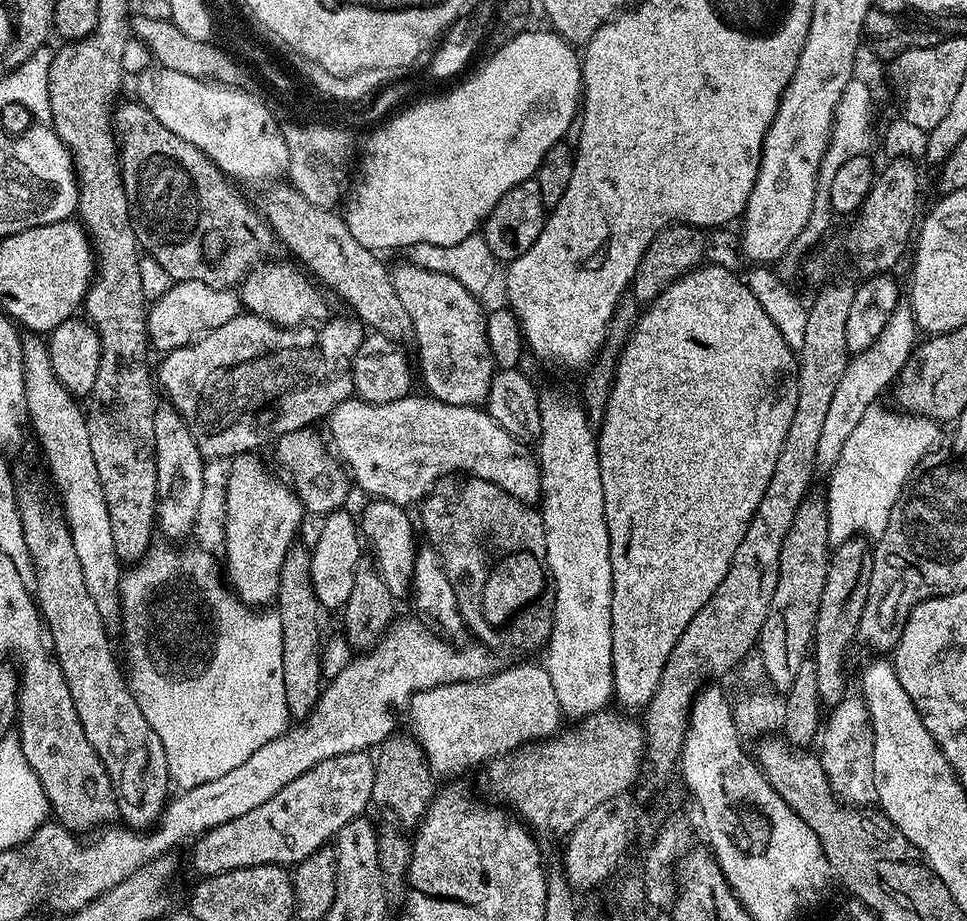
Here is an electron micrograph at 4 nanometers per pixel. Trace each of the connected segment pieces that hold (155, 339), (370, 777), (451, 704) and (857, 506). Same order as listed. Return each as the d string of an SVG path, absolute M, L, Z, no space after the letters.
M181 280L158 300L151 301L146 312L148 338L153 349L167 354L175 348L186 347L208 332L218 330L242 312L240 297L226 288L206 286L197 280Z
M367 751L347 752L329 760L318 762L306 774L294 778L270 802L262 802L254 810L242 814L242 818L234 818L217 828L211 828L195 841L192 850L192 868L197 877L217 876L226 874L230 870L249 868L259 864L279 864L281 866L295 866L301 864L310 854L319 848L325 847L340 833L346 822L363 817L367 808L372 804L372 791L374 790L374 774L376 761Z
M520 664L514 668L506 668L494 672L486 680L463 680L457 684L443 684L437 688L431 688L428 692L419 692L418 695L412 697L412 703L406 709L406 720L412 723L410 729L411 735L414 737L420 749L424 752L424 758L428 762L428 769L432 771L433 777L440 778L440 776L452 776L448 778L456 778L459 772L464 772L467 768L472 768L475 764L481 766L487 765L489 762L497 759L507 757L509 754L516 751L518 748L523 748L525 744L539 742L545 738L551 738L561 731L562 713L560 711L560 703L558 696L554 694L554 682L550 682L550 674L547 667L536 664Z
M873 406L866 410L866 414L862 414L858 426L850 433L846 446L842 446L842 454L838 454L838 462L827 477L827 480L829 479L828 496L826 495L829 545L841 544L853 539L857 534L863 534L868 538L879 538L886 530L890 510L896 505L904 483L910 478L920 459L931 452L941 439L940 432L936 429L939 428L937 421L927 420L924 416L905 414L891 407L890 409L880 407Z

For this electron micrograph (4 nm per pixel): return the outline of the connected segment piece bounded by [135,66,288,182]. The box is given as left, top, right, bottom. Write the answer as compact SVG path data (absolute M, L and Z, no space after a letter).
M152 66L138 76L135 81L136 92L139 103L146 106L146 110L150 110L150 114L154 114L154 118L158 118L158 122L162 122L162 126L166 126L166 130L170 130L174 134L178 134L178 138L182 138L186 142L190 142L194 146L198 146L198 150L202 150L209 156L214 163L220 167L221 172L233 181L238 180L272 180L275 176L283 177L288 167L288 147L284 141L284 133L278 127L276 129L276 120L272 117L272 112L254 96L250 96L246 91L239 88L230 88L225 84L217 84L210 80L199 80L198 78L190 78L190 74L178 74L178 70L166 70L159 66Z

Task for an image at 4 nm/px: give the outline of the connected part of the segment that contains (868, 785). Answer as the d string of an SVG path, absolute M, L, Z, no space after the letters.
M846 696L829 711L831 714L822 728L822 746L818 749L818 755L833 795L849 806L869 807L877 798L873 774L872 724L863 699L855 699Z

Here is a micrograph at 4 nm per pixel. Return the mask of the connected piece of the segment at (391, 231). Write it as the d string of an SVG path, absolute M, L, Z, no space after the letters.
M547 30L548 32L534 31L522 32L512 41L497 47L494 51L496 53L469 80L461 79L459 81L461 84L457 88L452 88L449 92L442 93L441 96L432 96L429 100L420 100L417 104L414 104L415 102L409 103L367 133L369 134L368 141L365 142L364 148L362 144L362 155L359 157L358 167L351 177L350 187L346 193L346 203L342 208L346 226L350 230L350 234L354 234L354 239L360 245L366 246L371 252L377 254L384 254L387 248L408 250L411 249L413 244L454 246L458 242L462 242L462 238L470 238L481 231L484 221L488 219L488 216L494 210L494 206L509 190L536 176L540 165L542 165L542 160L549 153L550 148L565 139L570 124L578 119L578 113L582 108L584 74L581 57L569 41L554 30Z

